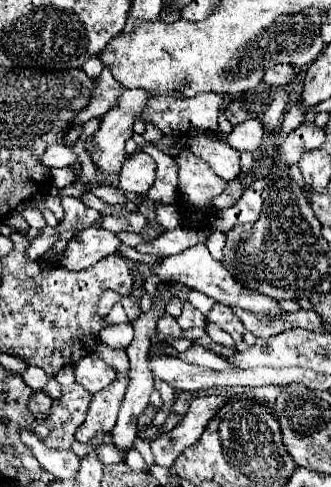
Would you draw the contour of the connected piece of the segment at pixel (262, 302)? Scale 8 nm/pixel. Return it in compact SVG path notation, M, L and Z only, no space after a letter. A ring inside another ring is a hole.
M198 243L194 247L188 247L188 249L184 249L178 255L162 257L156 263L138 261L138 263L134 263L134 273L142 281L146 281L150 275L156 275L160 281L182 281L190 289L196 289L196 291L212 297L216 303L222 303L226 307L240 307L240 309L250 311L254 315L266 315L266 317L274 317L274 319L288 315L280 307L280 303L276 299L272 299L268 295L262 295L256 289L248 289L248 287L240 285L216 259L212 259L212 255L210 255L210 251L206 249L204 243Z

